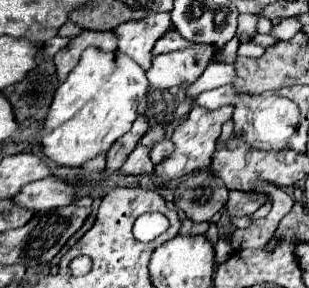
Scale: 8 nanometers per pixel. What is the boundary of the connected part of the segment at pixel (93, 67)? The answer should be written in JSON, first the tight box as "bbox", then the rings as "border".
{"bbox":[41,47,147,167],"border":[[[89,47],[53,97],[41,135],[45,155],[59,165],[79,167],[95,155],[105,153],[131,129],[137,117],[137,105],[147,93],[147,87],[145,71],[133,59],[127,59],[121,51]]]}

